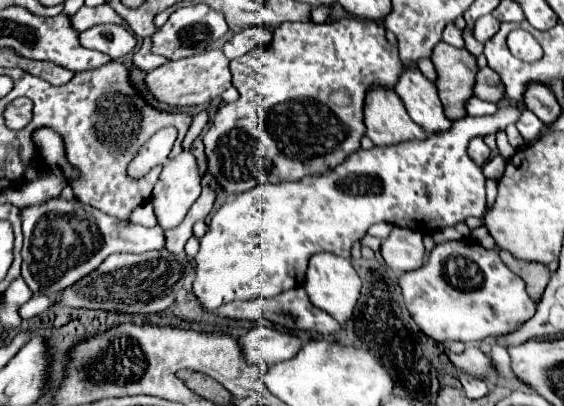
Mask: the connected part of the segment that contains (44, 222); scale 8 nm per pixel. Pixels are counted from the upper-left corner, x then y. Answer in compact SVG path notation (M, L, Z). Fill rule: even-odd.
M62 196L22 208L20 218L24 232L22 276L34 296L54 296L96 270L114 252L142 254L164 248L162 228L146 228L128 220L116 220L98 208L80 204L80 200L64 200Z

